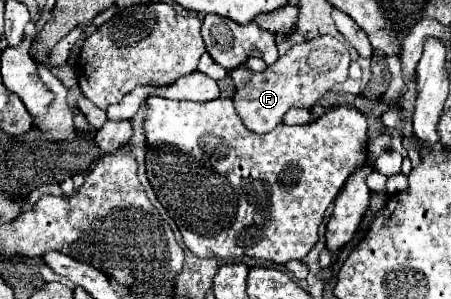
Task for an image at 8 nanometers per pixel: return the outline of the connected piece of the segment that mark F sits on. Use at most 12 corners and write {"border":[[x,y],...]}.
{"border":[[332,36],[294,44],[232,98],[258,134],[348,78]]}

